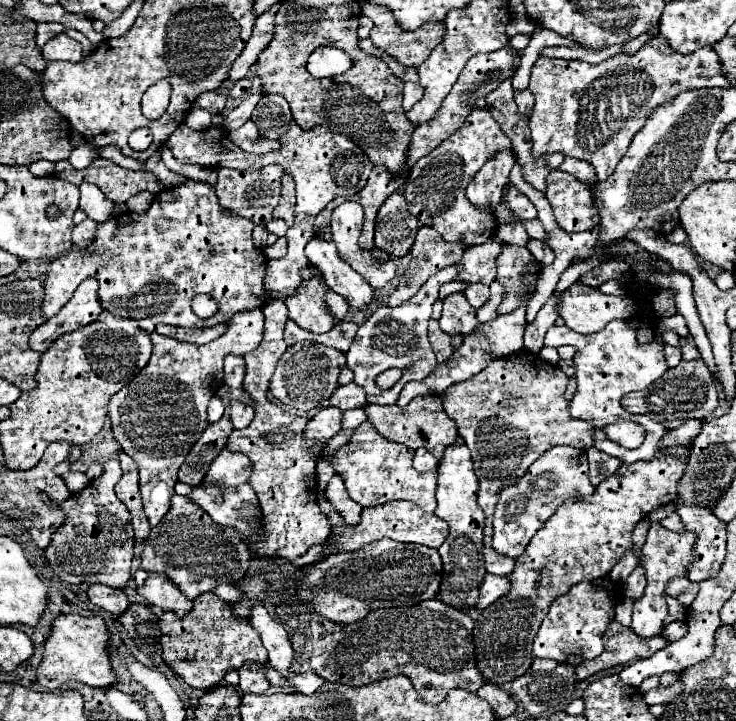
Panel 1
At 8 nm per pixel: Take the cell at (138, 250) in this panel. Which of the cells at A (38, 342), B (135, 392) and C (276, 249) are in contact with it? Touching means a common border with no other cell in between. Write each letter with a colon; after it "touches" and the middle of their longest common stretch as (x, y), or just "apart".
A: touches (75, 290)
B: touches (243, 312)
C: touches (264, 254)

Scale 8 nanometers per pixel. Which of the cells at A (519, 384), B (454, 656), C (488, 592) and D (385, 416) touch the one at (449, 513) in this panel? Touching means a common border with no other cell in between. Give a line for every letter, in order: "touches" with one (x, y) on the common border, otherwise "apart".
A: touches (478, 484)
B: touches (448, 603)
C: touches (478, 590)
D: touches (447, 447)

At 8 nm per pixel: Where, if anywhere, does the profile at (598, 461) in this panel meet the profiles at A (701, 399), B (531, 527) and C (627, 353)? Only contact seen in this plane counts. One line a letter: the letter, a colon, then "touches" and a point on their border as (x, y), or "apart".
A: apart
B: touches (588, 470)
C: touches (608, 454)

